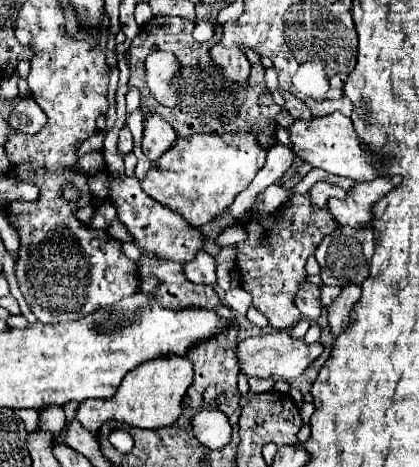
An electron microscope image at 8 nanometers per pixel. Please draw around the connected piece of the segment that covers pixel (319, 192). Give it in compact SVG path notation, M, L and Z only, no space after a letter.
M321 181L321 183L315 183L313 187L311 187L311 191L309 191L309 195L311 195L311 205L313 205L313 209L327 209L327 201L331 199L331 197L347 197L347 191L343 191L341 187L337 187L337 185L331 185L331 183L325 183L325 181Z

